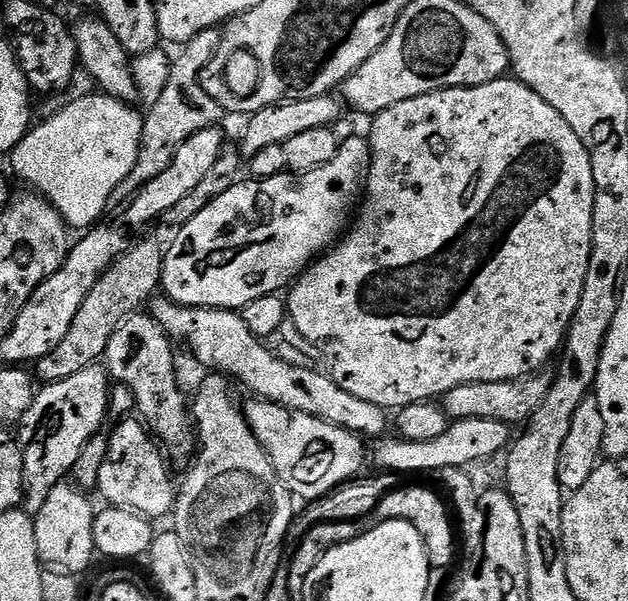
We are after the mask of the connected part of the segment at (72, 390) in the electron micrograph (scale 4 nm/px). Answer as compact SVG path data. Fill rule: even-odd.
M102 366L85 368L80 374L72 374L72 378L64 378L55 384L48 384L37 389L32 406L23 414L16 428L16 439L22 445L22 461L24 462L24 486L22 487L22 503L27 516L33 518L48 502L48 494L57 484L63 483L73 473L76 462L82 457L84 446L94 436L103 431L102 423L110 409L110 393L112 381Z

